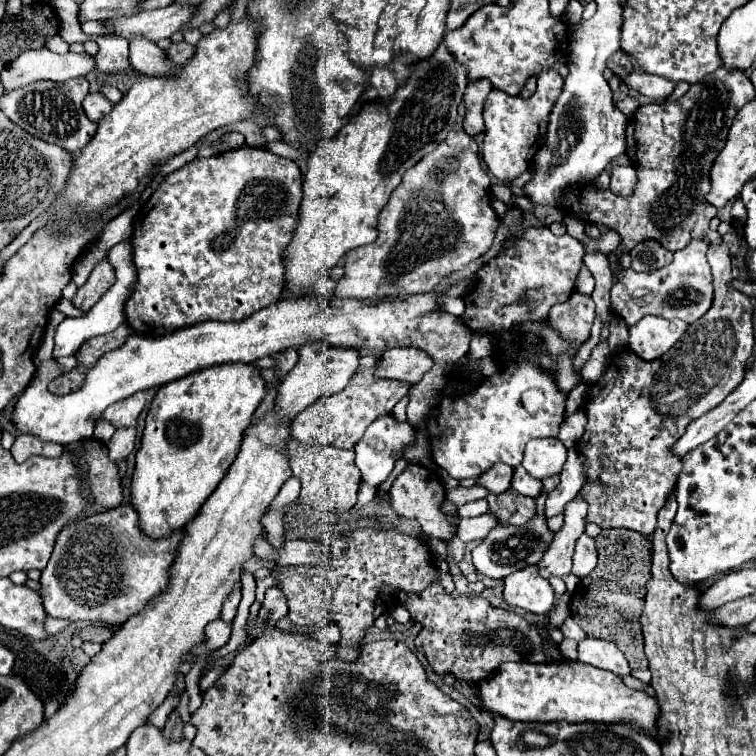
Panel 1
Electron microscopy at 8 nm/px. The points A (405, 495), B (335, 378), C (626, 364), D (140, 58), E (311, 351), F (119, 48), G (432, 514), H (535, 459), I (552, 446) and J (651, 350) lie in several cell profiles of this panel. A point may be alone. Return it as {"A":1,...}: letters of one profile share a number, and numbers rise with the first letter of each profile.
{"A":1,"B":2,"C":3,"D":4,"E":2,"F":5,"G":1,"H":6,"I":6,"J":7}

